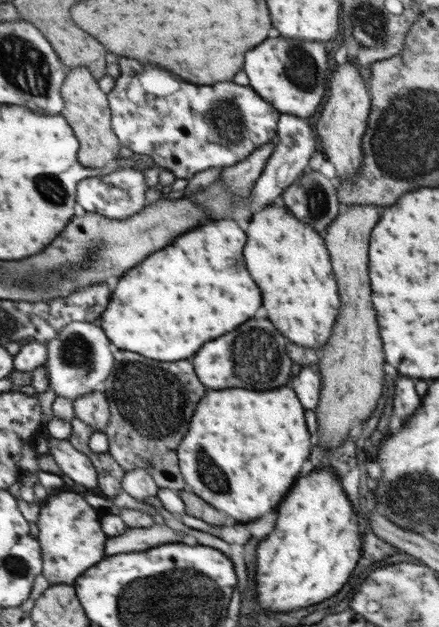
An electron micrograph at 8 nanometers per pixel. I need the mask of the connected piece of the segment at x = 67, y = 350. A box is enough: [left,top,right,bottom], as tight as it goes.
[44,322,116,401]

